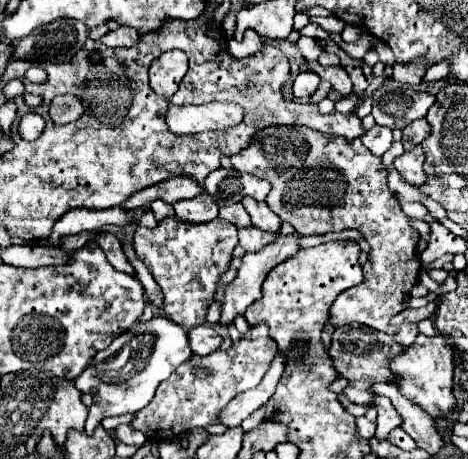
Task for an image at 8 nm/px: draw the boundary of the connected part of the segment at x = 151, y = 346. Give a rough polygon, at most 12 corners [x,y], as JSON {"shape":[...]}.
{"shape":[[139,322],[73,380],[85,430],[139,412],[191,356],[185,328]]}

